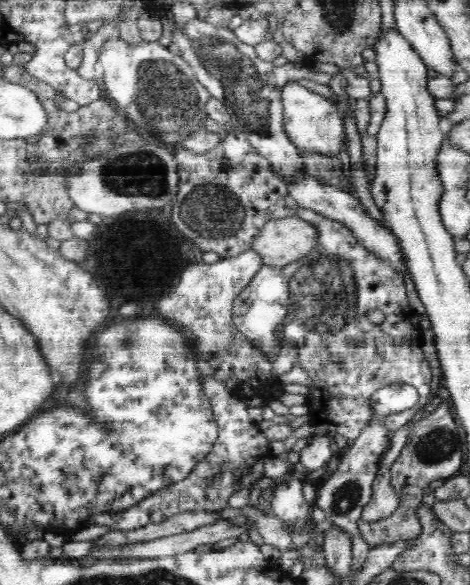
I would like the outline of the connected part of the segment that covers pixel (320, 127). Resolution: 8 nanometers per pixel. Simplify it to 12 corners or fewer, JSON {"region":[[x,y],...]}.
{"region":[[297,81],[280,92],[284,133],[305,155],[337,155],[336,104]]}

